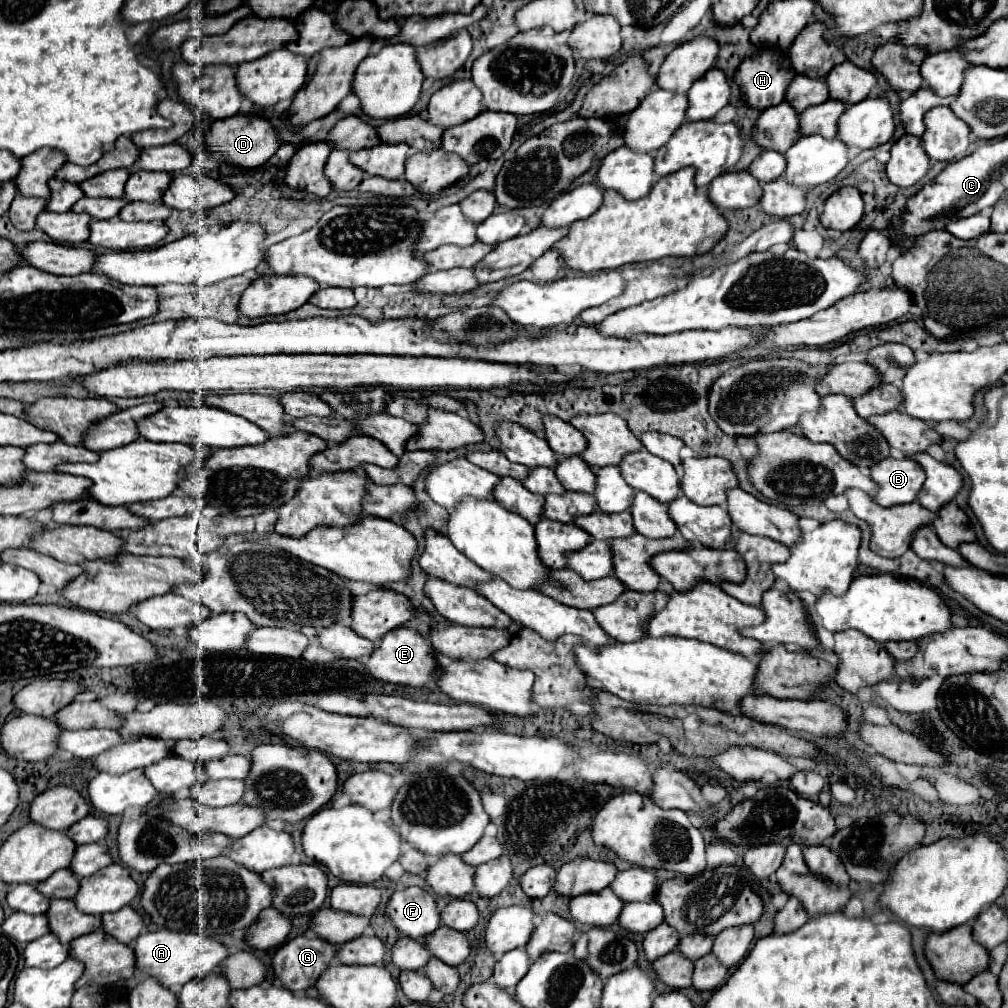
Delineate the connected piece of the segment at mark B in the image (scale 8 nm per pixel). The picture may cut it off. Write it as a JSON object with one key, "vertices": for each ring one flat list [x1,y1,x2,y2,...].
{"vertices":[[908,457,882,459,870,469,870,477,878,485,874,501,882,507,912,503,924,483,922,467]]}

